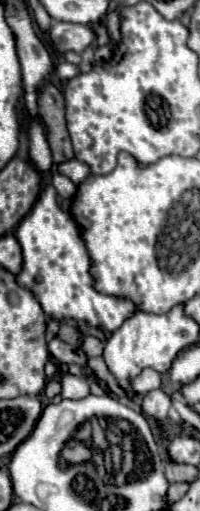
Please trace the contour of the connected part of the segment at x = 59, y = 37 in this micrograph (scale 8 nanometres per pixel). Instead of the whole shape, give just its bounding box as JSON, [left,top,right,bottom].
[50,21,100,53]

